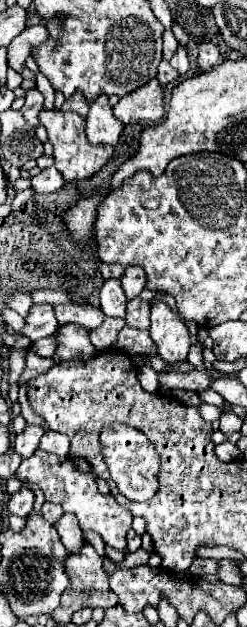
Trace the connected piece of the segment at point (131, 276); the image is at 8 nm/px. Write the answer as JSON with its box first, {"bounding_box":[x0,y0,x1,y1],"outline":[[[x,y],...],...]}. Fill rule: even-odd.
{"bounding_box":[120,266,146,300],"outline":[[[128,266],[126,272],[124,272],[124,276],[120,278],[120,282],[122,282],[122,288],[124,288],[126,298],[128,300],[134,300],[146,288],[144,286],[146,274],[144,274],[144,270],[140,266]]]}

